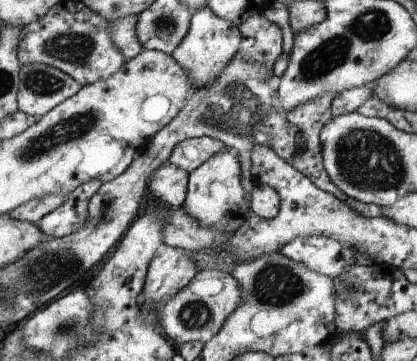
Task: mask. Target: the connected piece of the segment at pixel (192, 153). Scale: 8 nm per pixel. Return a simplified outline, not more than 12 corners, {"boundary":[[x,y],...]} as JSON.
{"boundary":[[212,136],[186,139],[169,162],[194,173],[214,155],[232,151]]}

